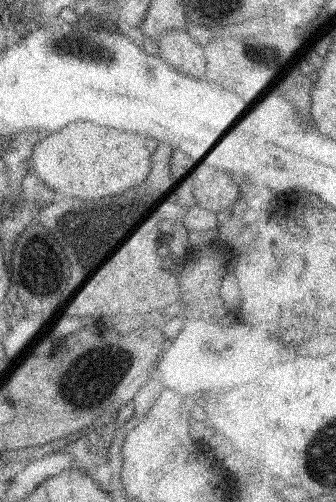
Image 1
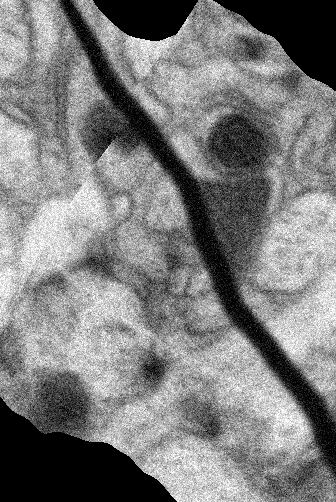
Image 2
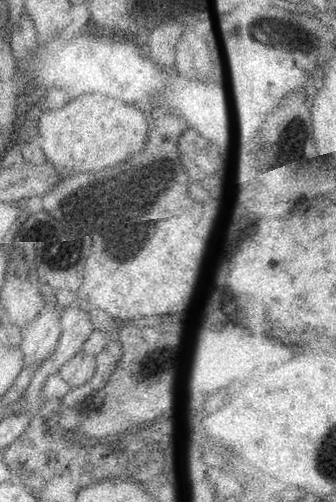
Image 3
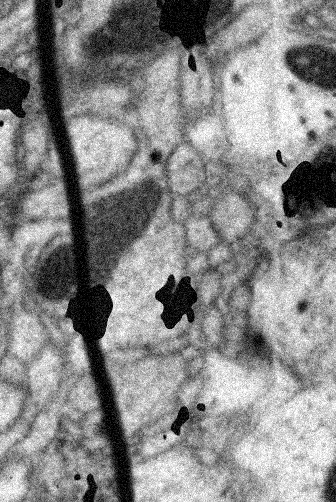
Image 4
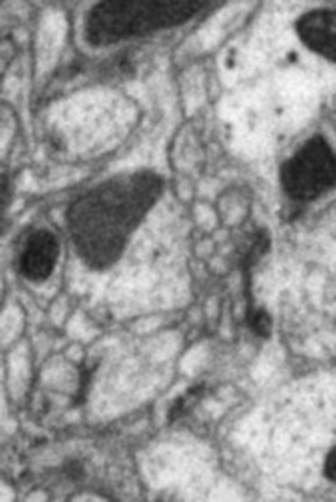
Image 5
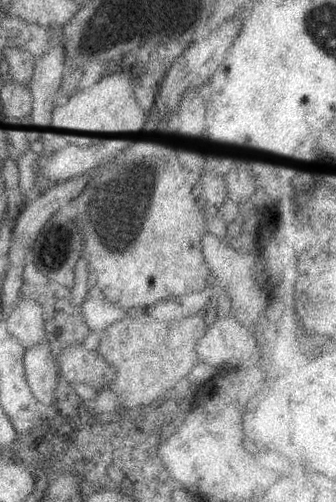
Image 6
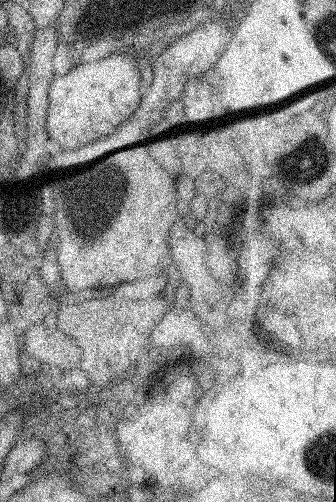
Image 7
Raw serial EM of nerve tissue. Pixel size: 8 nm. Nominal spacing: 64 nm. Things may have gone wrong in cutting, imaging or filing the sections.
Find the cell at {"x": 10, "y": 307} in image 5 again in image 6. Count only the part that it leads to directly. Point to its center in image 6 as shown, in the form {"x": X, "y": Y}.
{"x": 27, "y": 323}

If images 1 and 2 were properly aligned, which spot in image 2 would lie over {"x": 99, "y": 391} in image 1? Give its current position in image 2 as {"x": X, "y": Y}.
{"x": 92, "y": 134}

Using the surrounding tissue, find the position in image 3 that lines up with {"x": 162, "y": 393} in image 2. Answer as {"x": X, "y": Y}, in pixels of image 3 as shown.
{"x": 322, "y": 183}

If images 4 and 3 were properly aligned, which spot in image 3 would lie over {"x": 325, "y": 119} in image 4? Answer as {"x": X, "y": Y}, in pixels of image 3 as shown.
{"x": 294, "y": 92}

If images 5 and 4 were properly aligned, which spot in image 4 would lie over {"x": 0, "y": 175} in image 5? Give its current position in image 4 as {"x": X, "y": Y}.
{"x": 26, "y": 197}

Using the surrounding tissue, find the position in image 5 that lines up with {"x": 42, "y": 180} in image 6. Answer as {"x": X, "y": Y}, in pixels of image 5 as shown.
{"x": 29, "y": 192}

